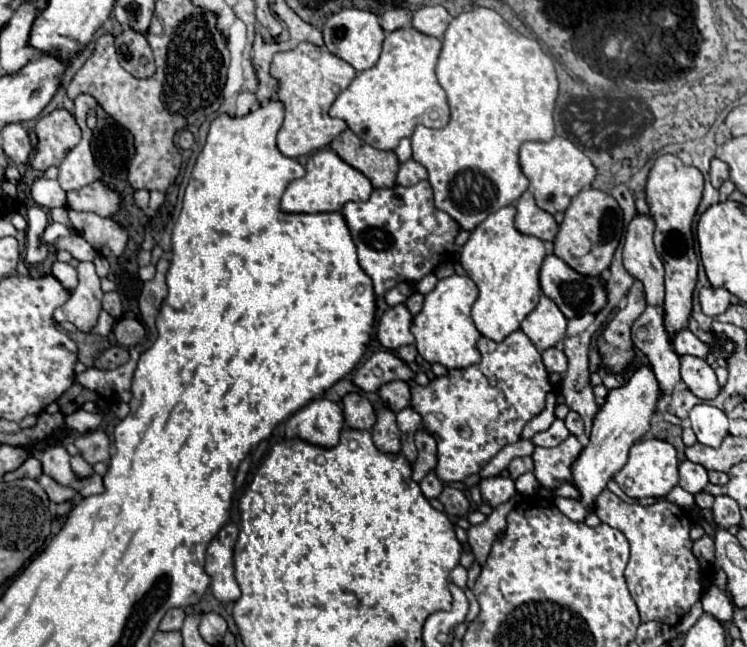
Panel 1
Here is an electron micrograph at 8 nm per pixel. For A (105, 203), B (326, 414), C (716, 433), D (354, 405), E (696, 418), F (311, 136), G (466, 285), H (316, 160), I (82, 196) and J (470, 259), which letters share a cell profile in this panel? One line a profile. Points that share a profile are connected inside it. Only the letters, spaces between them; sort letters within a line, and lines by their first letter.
A I
B
C E
D
F
G
H
J

